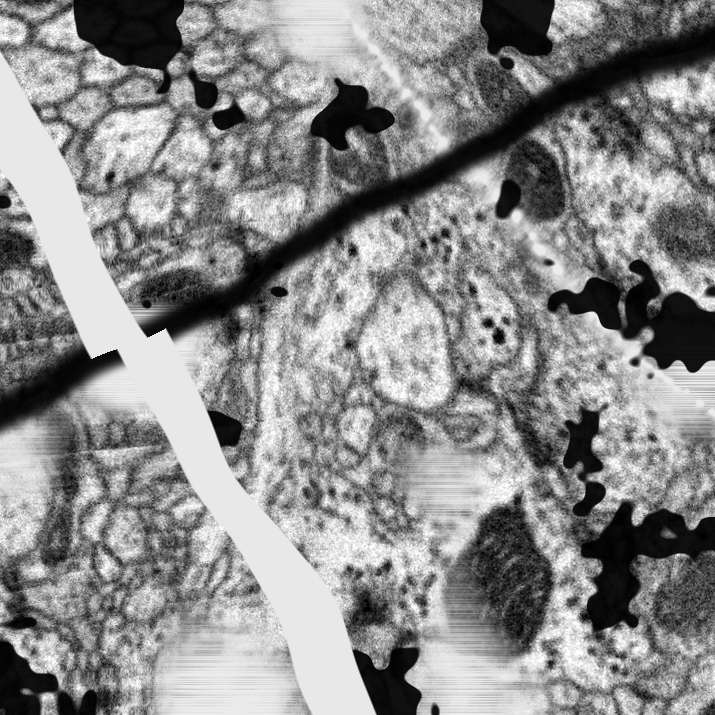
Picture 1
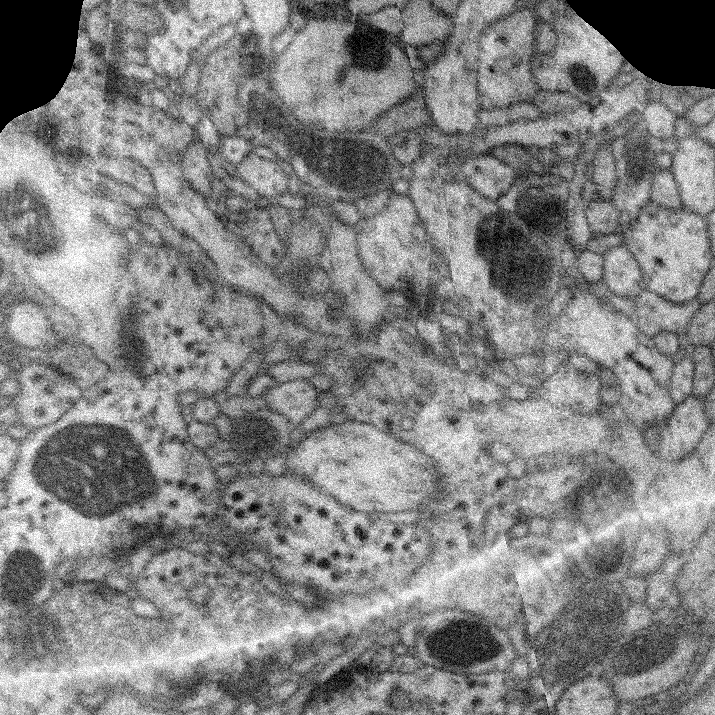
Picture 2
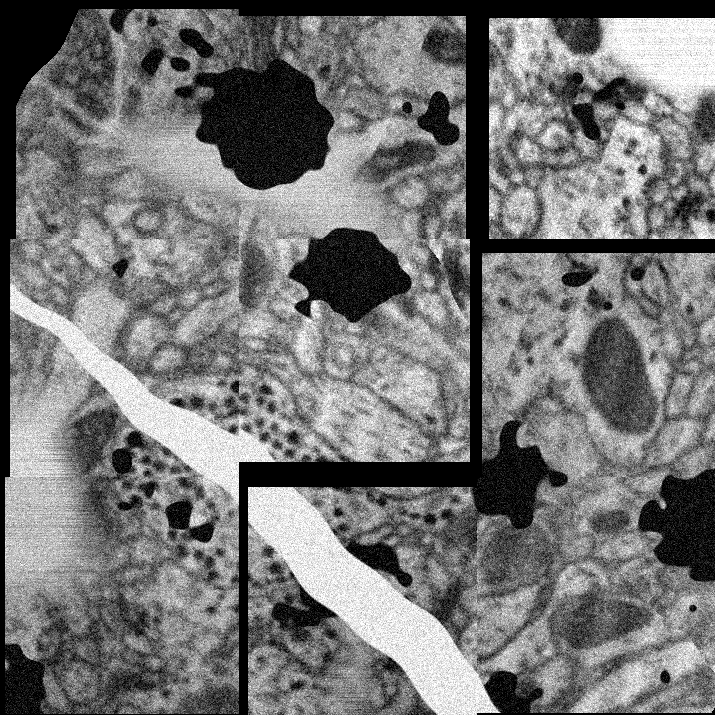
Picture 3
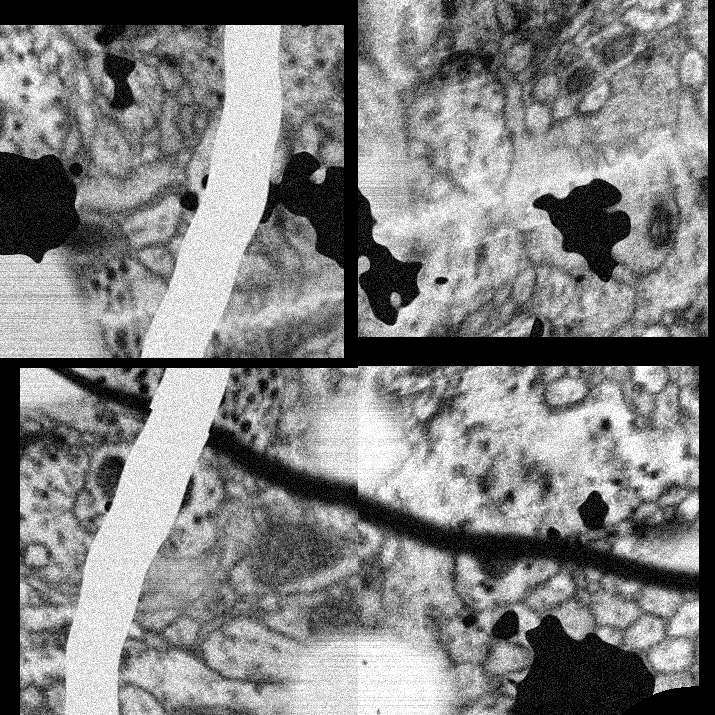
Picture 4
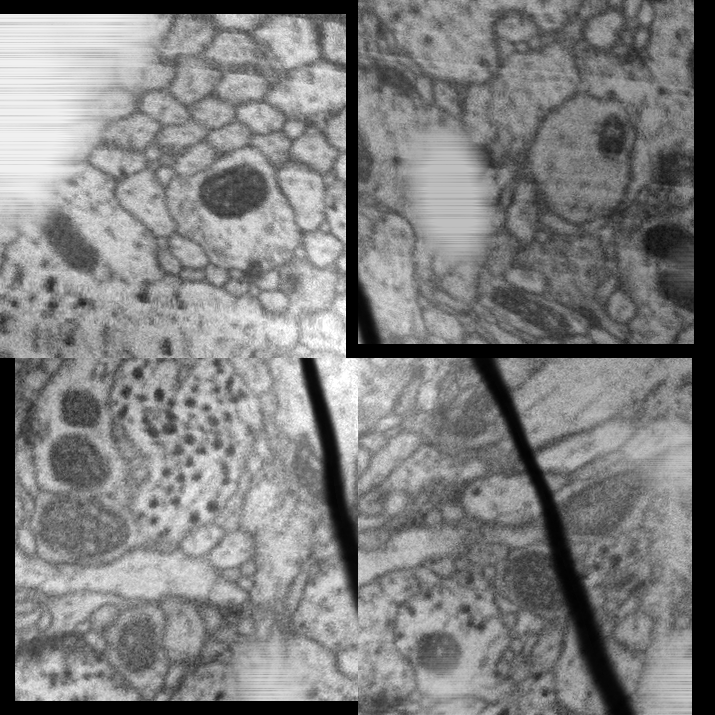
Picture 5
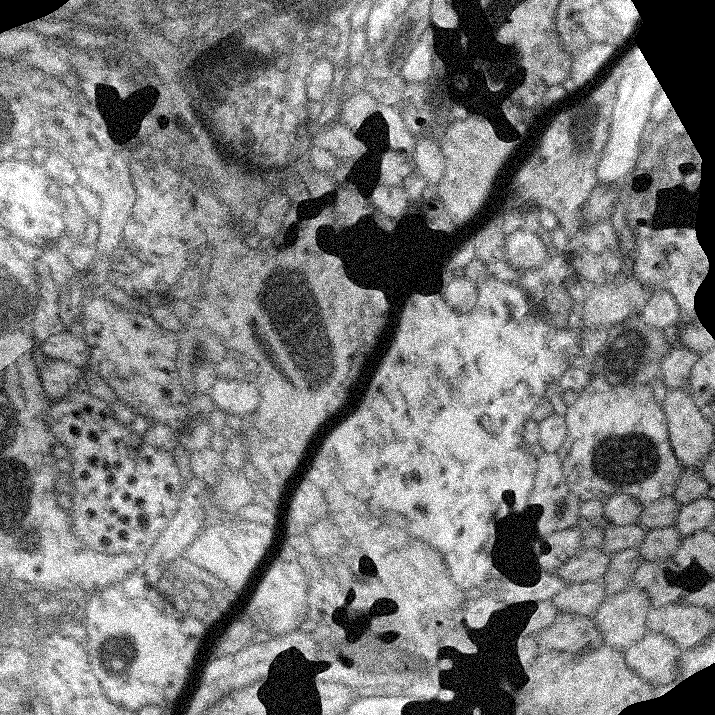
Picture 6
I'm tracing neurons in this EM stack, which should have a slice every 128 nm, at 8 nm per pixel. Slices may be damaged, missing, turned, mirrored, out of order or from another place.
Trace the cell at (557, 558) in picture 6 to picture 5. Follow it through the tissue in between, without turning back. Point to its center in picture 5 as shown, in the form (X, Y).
(123, 163)

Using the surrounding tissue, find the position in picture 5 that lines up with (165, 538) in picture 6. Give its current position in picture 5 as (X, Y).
(528, 713)

